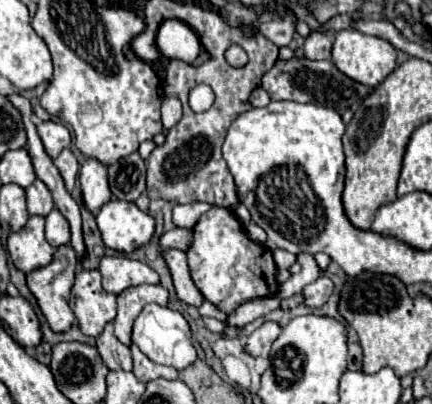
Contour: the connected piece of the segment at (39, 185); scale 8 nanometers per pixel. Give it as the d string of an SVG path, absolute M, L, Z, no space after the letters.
M35 180L27 190L27 210L29 214L37 214L37 216L47 216L51 210L53 210L53 198L51 198L51 192L49 188L41 182L41 180Z

